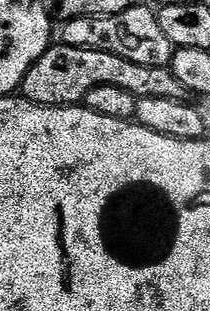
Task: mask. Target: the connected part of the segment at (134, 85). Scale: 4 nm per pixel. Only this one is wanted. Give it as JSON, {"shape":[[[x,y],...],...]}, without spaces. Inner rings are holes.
{"shape":[[[58,43],[50,46],[31,66],[20,86],[24,99],[33,104],[44,104],[46,108],[72,108],[80,105],[89,94],[101,86],[119,86],[142,100],[167,98],[186,99],[185,87],[175,78],[172,67],[152,68],[127,62],[115,54],[90,48],[72,48],[69,44]]]}

